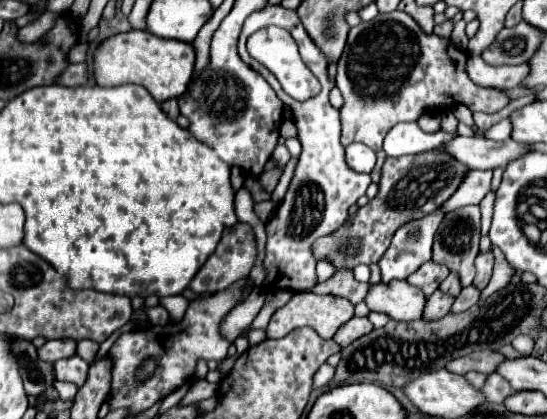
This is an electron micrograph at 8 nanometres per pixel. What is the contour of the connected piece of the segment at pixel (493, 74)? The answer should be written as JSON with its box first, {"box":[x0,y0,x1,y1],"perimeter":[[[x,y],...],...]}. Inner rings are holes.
{"box":[467,57,529,89],"perimeter":[[[469,57],[469,65],[467,65],[467,73],[475,83],[497,89],[513,89],[525,79],[527,71],[529,71],[529,63],[521,63],[513,67],[509,65],[491,67],[481,57]]]}

